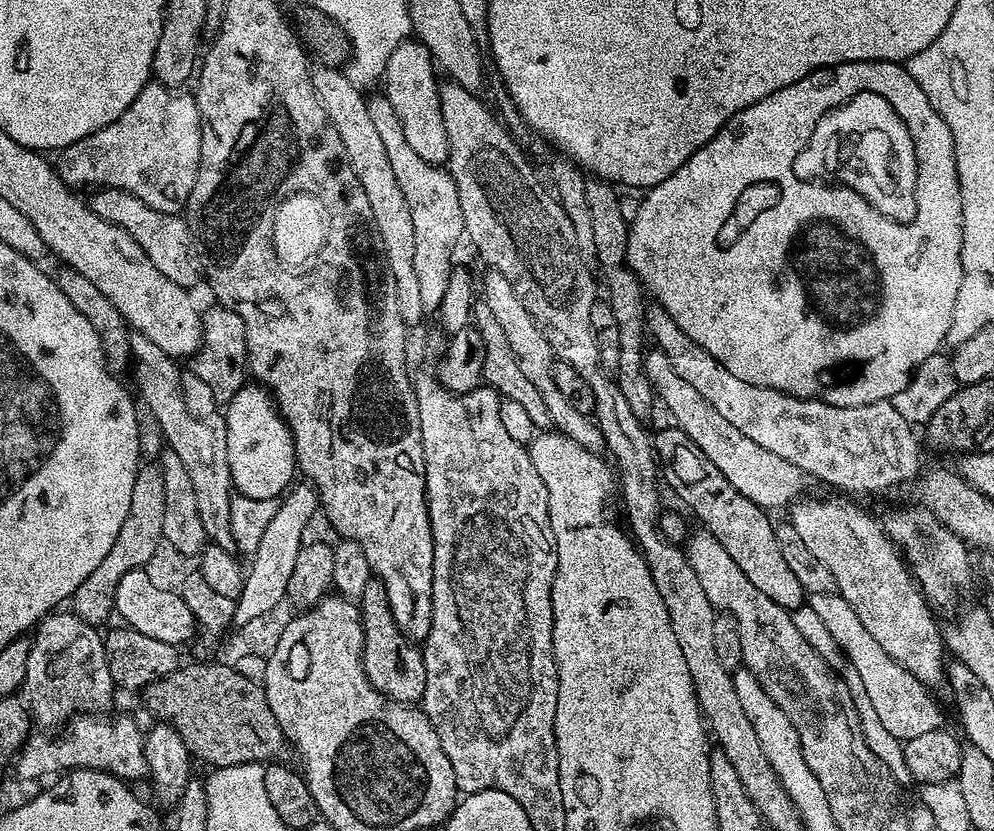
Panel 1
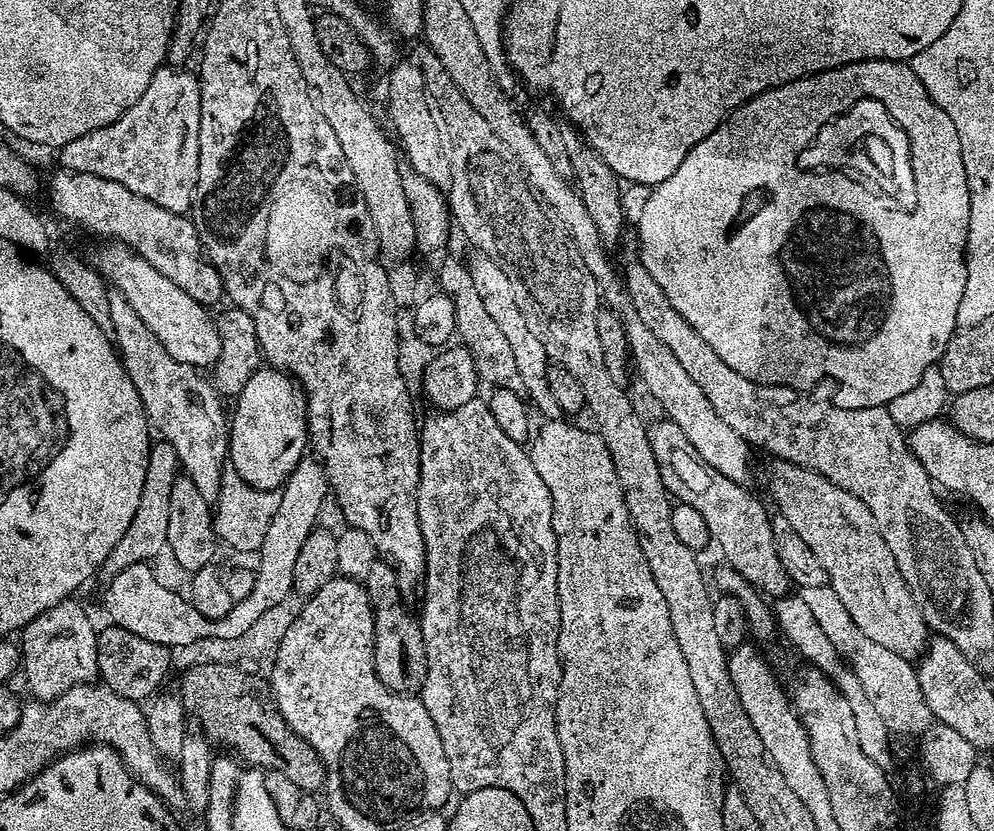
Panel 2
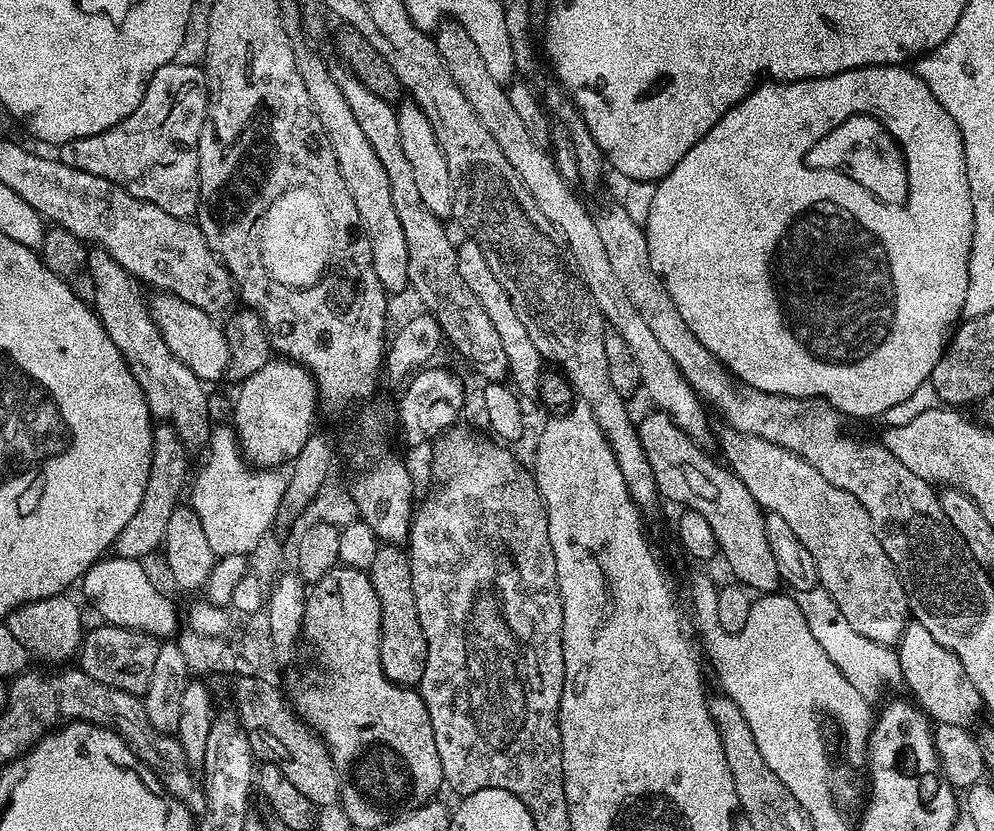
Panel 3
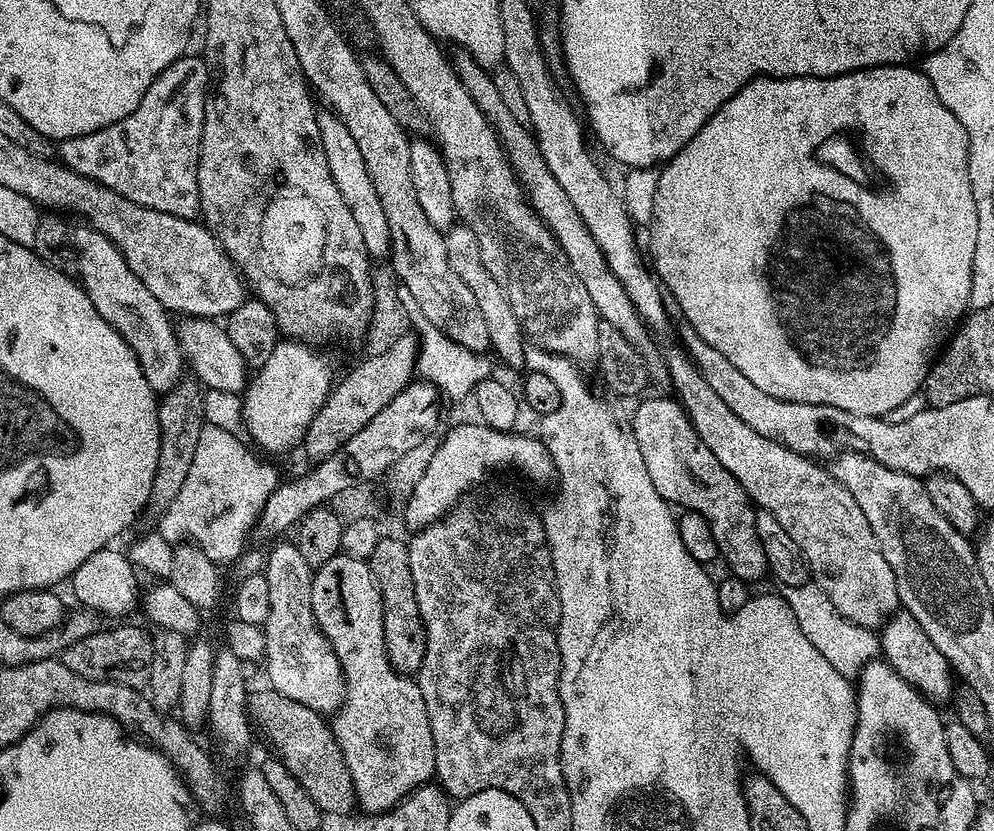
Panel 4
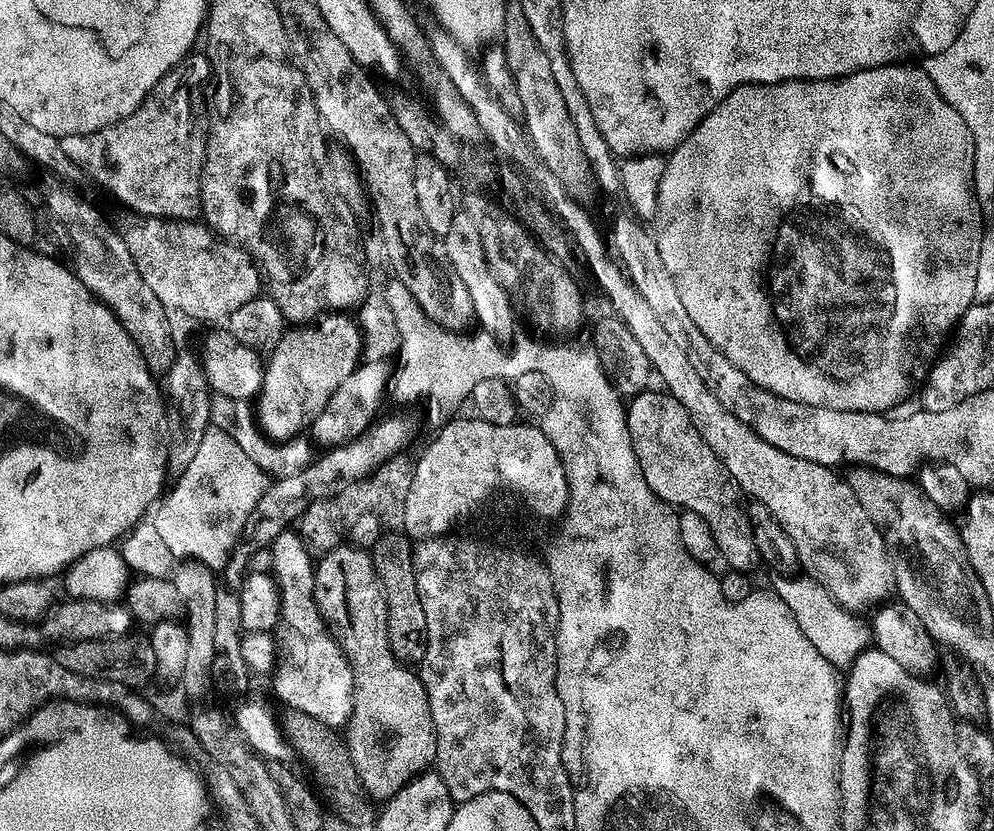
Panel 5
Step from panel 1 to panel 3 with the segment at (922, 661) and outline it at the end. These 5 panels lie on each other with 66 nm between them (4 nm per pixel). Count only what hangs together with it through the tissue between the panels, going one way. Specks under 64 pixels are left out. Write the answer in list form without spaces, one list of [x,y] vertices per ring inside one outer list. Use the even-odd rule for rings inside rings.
[[[722,424],[719,427],[717,432],[715,429],[714,436],[715,439],[717,436],[724,454],[723,461],[743,482],[761,509],[779,514],[786,526],[794,530],[794,538],[798,538],[798,542],[802,542],[802,546],[810,550],[810,558],[814,558],[818,566],[819,587],[826,589],[830,598],[838,602],[838,610],[842,610],[846,622],[850,622],[850,626],[854,626],[858,634],[866,634],[870,642],[899,645],[900,635],[910,622],[908,596],[904,593],[904,584],[896,573],[894,562],[890,562],[886,550],[882,550],[882,542],[878,542],[876,529],[872,527],[872,519],[870,514],[866,514],[866,508],[852,494],[823,478],[822,474],[801,456],[756,435],[736,431],[728,425]]]

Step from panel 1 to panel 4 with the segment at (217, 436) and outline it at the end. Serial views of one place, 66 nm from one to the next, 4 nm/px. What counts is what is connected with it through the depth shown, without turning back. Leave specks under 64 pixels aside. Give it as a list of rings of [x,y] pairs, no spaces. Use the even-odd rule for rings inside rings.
[[[91,226],[80,227],[84,228],[78,229],[77,232],[75,229],[74,232],[74,247],[76,272],[85,294],[90,298],[90,302],[94,302],[94,310],[98,310],[98,314],[102,314],[102,318],[106,318],[106,322],[110,322],[110,326],[114,326],[114,330],[118,330],[118,334],[130,346],[130,350],[134,350],[134,354],[138,358],[138,366],[142,366],[142,374],[153,392],[157,394],[171,392],[181,383],[180,371],[185,371],[186,368],[184,354],[180,350],[180,340],[176,336],[173,317],[168,309],[162,306],[162,302],[158,302],[158,298],[154,298],[154,294],[150,294],[150,290],[146,290],[146,286],[142,286],[142,278],[138,278],[138,274],[134,274],[134,270],[130,270],[126,258],[118,250],[118,246],[114,246],[114,242],[110,242],[110,238],[106,238],[106,234],[102,234],[97,228]]]

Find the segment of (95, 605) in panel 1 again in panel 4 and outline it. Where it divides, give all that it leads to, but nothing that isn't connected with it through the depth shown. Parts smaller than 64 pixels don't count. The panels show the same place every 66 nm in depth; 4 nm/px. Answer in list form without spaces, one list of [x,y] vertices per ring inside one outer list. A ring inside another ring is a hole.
[[[195,383],[186,384],[165,393],[156,406],[160,427],[158,470],[154,470],[154,486],[150,486],[147,507],[147,511],[153,512],[153,517],[156,518],[163,516],[165,510],[170,506],[170,502],[174,502],[174,498],[178,498],[178,490],[182,490],[182,482],[186,482],[186,474],[190,471],[190,462],[194,462],[198,434],[201,426],[204,425],[204,411],[202,410],[204,392]]]

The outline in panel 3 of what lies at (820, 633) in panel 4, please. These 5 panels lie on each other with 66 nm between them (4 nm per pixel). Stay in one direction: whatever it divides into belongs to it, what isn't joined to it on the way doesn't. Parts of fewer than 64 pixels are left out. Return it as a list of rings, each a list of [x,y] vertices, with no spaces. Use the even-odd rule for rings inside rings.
[[[819,586],[806,590],[805,592],[795,593],[798,606],[802,610],[802,618],[806,618],[806,626],[810,634],[818,641],[818,646],[826,650],[826,658],[842,670],[842,678],[862,694],[869,702],[876,702],[883,688],[888,688],[891,684],[899,685],[900,678],[900,659],[896,657],[895,651],[889,645],[870,642],[866,634],[858,634],[850,622],[842,615],[842,610],[838,610],[838,602],[830,598],[826,589]]]

